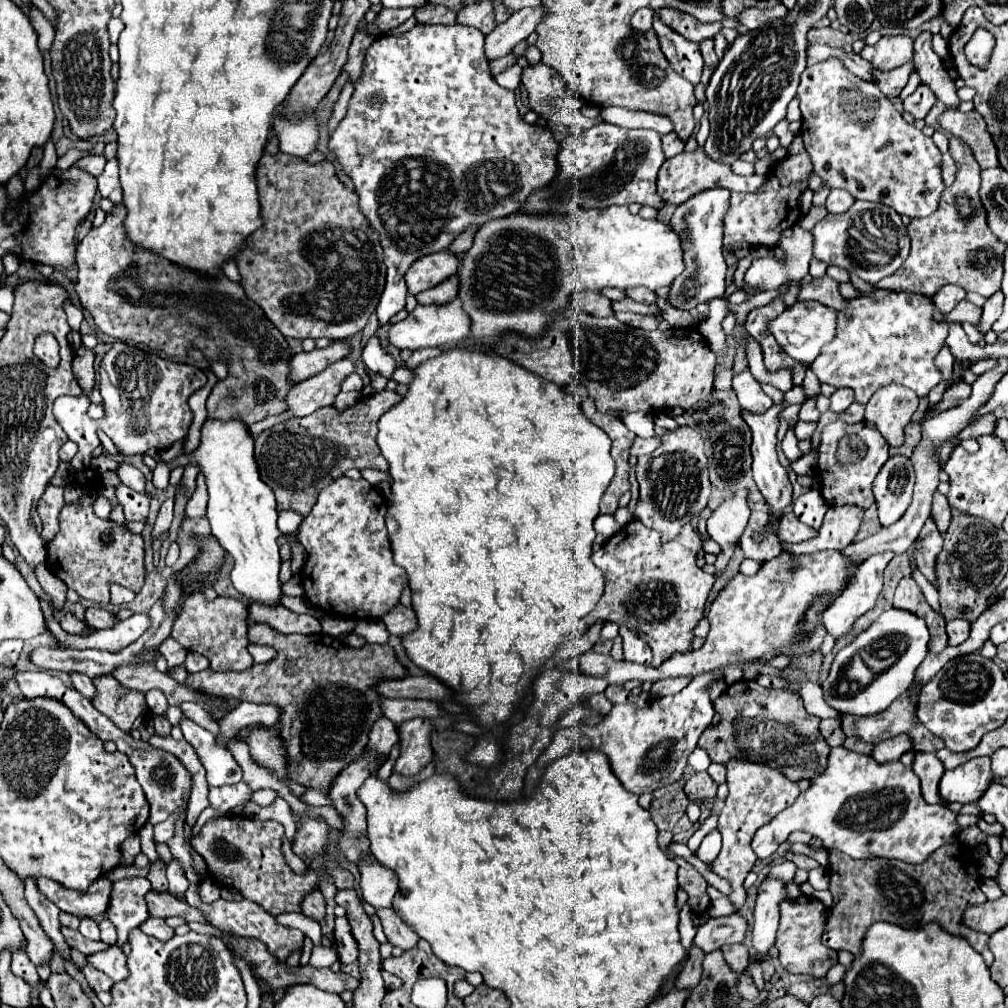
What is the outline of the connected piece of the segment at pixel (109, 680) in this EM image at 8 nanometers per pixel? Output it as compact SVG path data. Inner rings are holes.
M111 675L95 677L95 687L99 689L99 697L95 697L93 705L109 717L119 729L125 733L131 731L135 719L141 713L141 701L145 701L141 691L133 689L123 689Z

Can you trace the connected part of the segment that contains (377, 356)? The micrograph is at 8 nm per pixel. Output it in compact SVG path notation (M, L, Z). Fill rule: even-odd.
M371 337L363 349L363 363L373 371L373 373L381 373L385 377L391 377L393 369L395 369L395 361L393 357L381 347L377 337Z

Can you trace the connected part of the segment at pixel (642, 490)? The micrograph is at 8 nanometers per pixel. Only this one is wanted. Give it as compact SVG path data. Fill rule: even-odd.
M691 427L667 431L661 437L661 445L651 455L637 459L635 475L639 481L639 501L633 517L649 529L655 529L665 543L675 539L681 527L707 507L711 495L707 457L703 453L703 437Z

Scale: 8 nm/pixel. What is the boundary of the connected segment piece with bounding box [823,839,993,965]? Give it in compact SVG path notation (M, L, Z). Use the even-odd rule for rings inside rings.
M959 839L939 847L935 851L935 855L931 855L925 863L921 865L909 865L905 861L899 859L853 859L847 857L845 853L837 851L837 849L829 849L827 851L827 873L829 873L829 891L833 895L833 907L831 913L827 917L825 923L825 931L823 931L823 945L831 947L831 949L847 949L853 955L859 951L859 941L863 939L863 933L867 931L867 927L873 921L891 921L903 927L915 927L927 921L937 921L941 923L949 933L953 935L961 935L965 937L985 959L987 965L991 965L993 961L993 953L987 945L989 935L987 933L977 933L973 929L969 929L963 923L963 913L967 907L971 905L981 905L987 901L987 897L983 895L983 891L979 889L979 861L975 861L975 855L969 847L965 847Z

